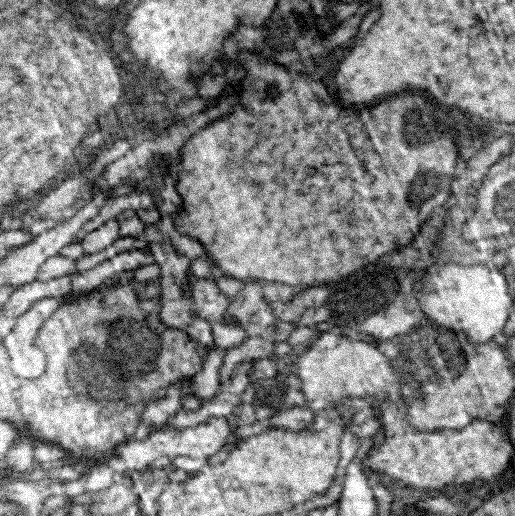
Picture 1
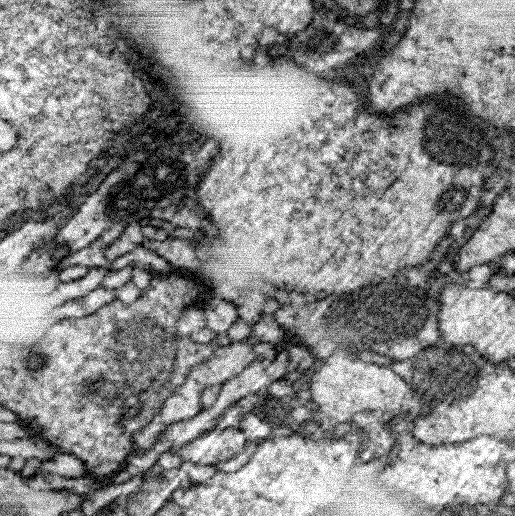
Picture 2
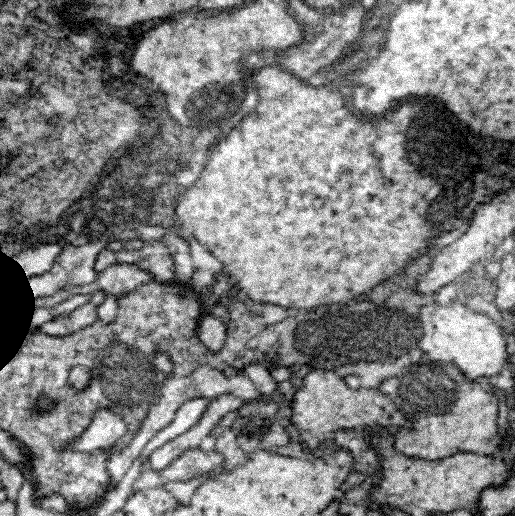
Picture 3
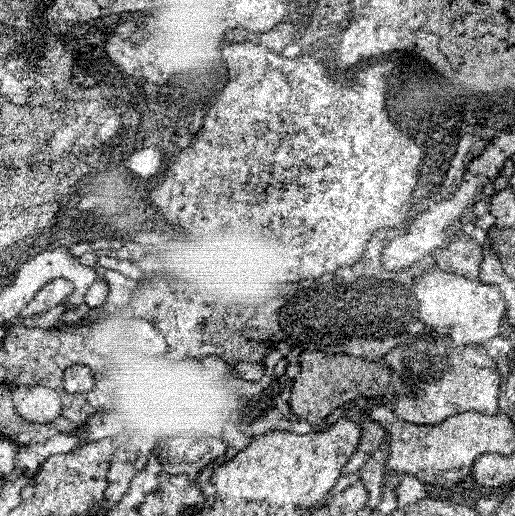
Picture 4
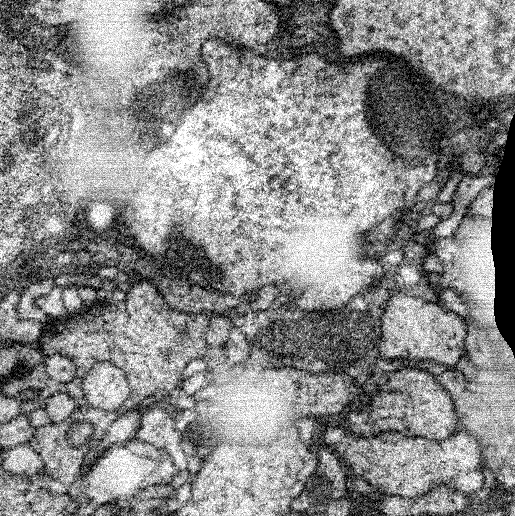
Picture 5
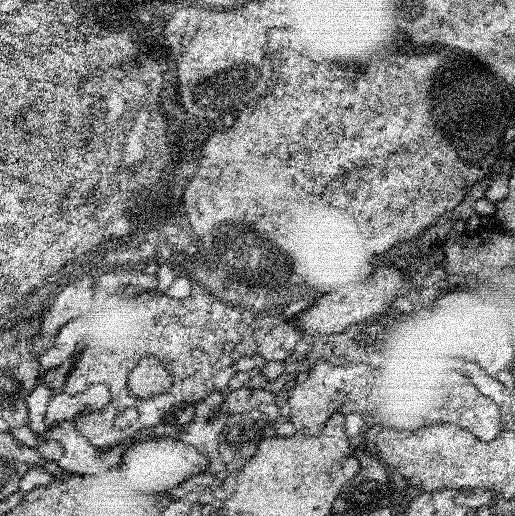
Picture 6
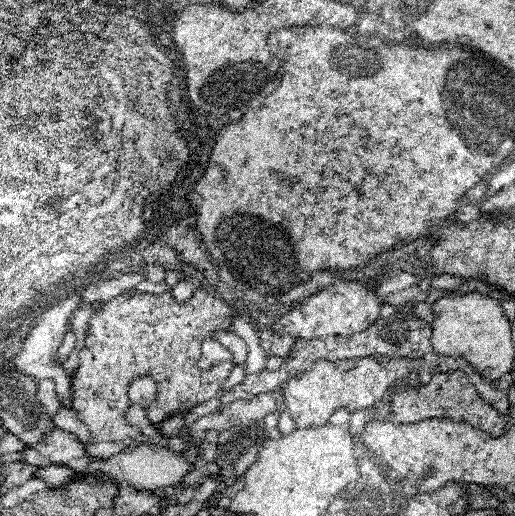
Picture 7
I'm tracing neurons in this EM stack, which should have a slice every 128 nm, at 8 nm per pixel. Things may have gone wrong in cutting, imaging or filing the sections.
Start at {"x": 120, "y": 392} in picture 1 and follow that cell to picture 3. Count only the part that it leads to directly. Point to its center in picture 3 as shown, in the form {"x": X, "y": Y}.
{"x": 162, "y": 318}

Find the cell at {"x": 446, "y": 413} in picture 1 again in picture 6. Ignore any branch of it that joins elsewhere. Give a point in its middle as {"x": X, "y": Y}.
{"x": 448, "y": 397}

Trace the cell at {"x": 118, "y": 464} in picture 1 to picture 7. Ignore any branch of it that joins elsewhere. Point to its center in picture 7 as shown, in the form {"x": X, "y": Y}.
{"x": 146, "y": 467}

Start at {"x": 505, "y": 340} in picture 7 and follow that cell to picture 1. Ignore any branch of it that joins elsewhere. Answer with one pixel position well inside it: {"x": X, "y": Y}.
{"x": 470, "y": 298}

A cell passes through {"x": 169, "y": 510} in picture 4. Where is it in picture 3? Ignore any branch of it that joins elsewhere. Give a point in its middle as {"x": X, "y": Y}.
{"x": 144, "y": 507}

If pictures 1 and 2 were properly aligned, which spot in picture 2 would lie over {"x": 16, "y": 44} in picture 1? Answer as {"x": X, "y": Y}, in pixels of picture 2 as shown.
{"x": 38, "y": 48}

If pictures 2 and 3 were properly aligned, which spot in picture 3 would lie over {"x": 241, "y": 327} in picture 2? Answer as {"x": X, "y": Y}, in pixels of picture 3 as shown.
{"x": 218, "y": 346}

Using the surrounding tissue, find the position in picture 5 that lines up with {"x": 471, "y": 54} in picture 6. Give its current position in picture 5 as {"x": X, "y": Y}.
{"x": 414, "y": 51}

